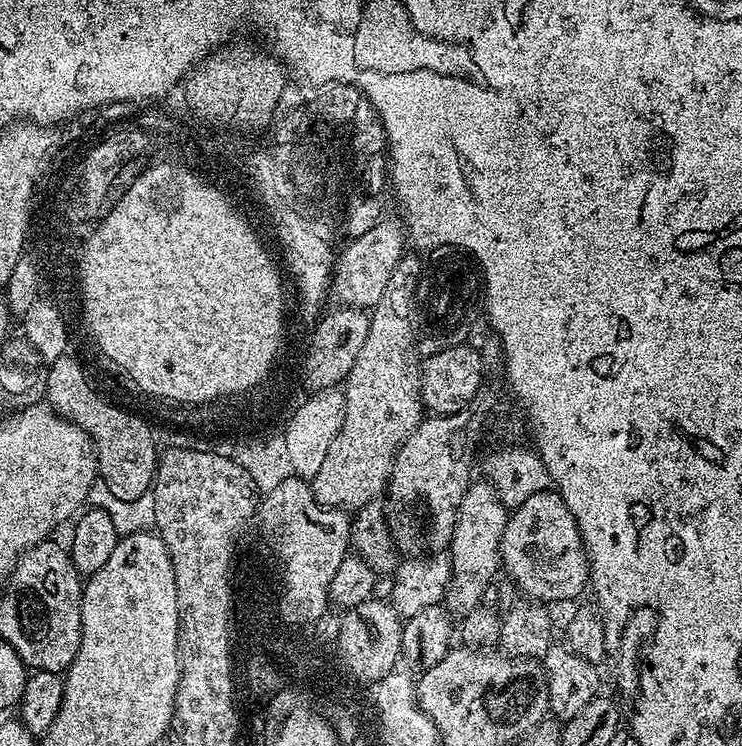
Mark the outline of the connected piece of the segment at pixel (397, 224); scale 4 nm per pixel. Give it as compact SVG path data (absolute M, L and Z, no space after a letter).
M381 218L377 224L370 226L366 234L351 237L348 245L339 249L335 257L335 268L331 277L331 295L337 305L346 308L363 308L371 310L382 298L386 290L386 282L390 282L390 274L398 266L398 262L406 255L406 229L399 219Z

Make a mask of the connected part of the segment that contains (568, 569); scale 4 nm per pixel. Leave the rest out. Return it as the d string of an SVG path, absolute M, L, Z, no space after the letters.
M534 496L524 511L509 515L502 530L500 563L520 583L527 599L547 602L558 598L576 600L590 584L590 565L577 522L556 496Z

